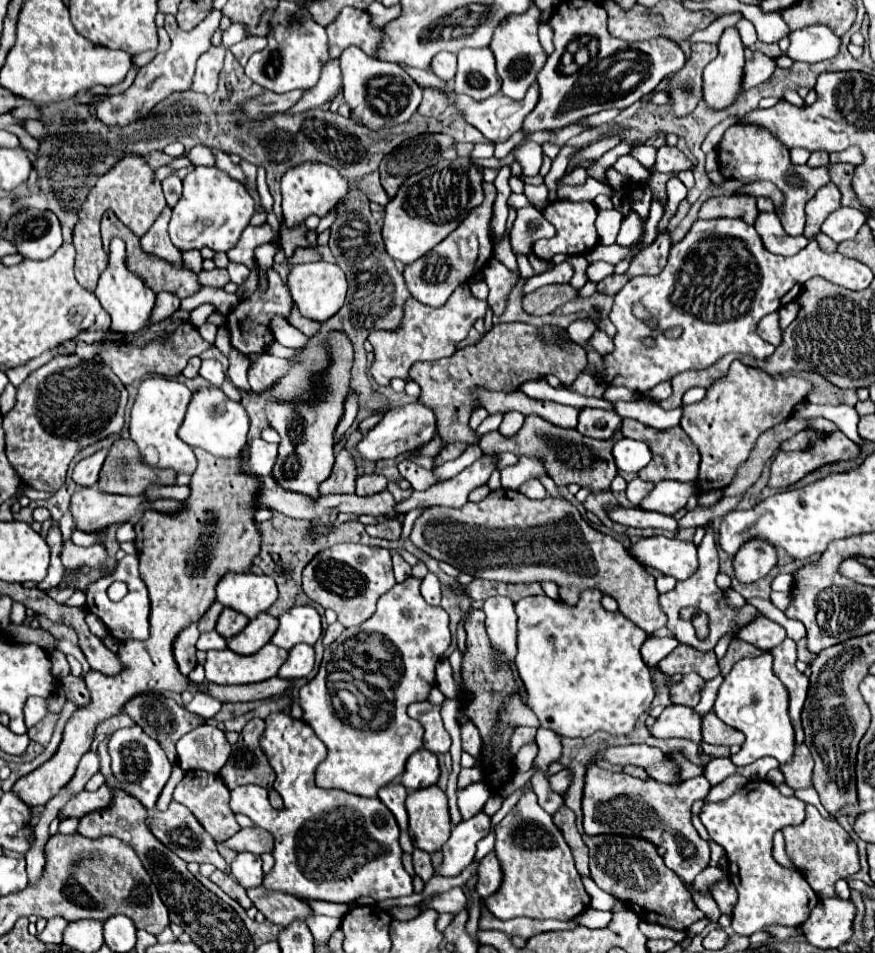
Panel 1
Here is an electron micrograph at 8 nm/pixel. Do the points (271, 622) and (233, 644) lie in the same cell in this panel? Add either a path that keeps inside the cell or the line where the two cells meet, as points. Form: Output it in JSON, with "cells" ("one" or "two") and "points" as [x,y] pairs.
{"cells":"one","points":[[238,644]]}

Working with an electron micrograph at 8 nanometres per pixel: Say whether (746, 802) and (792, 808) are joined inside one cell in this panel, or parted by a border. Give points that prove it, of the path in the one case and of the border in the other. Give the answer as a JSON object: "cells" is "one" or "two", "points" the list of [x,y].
{"cells":"one","points":[[768,808]]}

